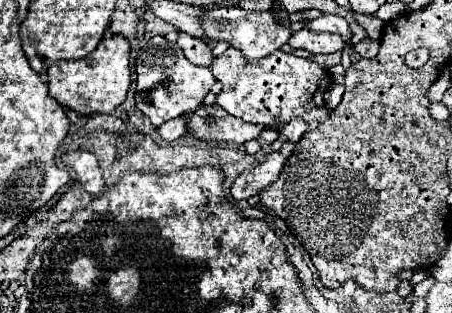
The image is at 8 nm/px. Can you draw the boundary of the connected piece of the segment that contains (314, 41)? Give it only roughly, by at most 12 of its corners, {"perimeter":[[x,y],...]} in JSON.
{"perimeter":[[299,30],[291,48],[329,54],[345,48],[339,34]]}

